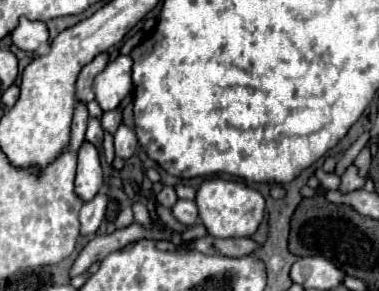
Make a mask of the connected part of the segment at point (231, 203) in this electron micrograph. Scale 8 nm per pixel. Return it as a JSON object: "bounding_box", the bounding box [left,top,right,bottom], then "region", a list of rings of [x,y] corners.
{"bounding_box":[195,178,265,238],"region":[[[209,178],[201,182],[195,194],[195,204],[199,208],[199,218],[203,226],[209,230],[211,236],[219,236],[219,238],[251,236],[261,224],[265,210],[265,198],[257,190],[241,182],[223,180],[223,178]]]}

